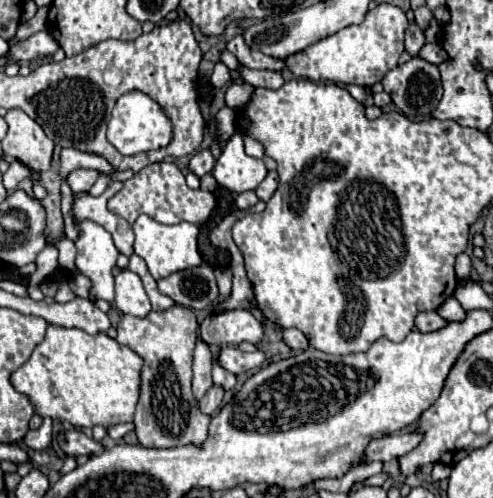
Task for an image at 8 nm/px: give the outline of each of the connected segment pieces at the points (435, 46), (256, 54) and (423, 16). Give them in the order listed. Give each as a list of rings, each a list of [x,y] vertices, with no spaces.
[[[426,43],[420,51],[420,57],[426,59],[428,63],[434,63],[434,65],[448,61],[448,53],[444,51],[444,47],[440,43]]]
[[[236,35],[228,47],[226,47],[230,53],[234,53],[238,57],[238,61],[248,67],[248,69],[268,69],[268,71],[282,71],[286,65],[284,65],[284,59],[274,59],[274,57],[268,57],[260,51],[254,51],[254,49],[248,49],[244,45],[244,41],[240,41],[240,35]]]
[[[420,7],[420,9],[414,11],[414,15],[416,15],[416,25],[418,25],[422,31],[426,31],[428,25],[430,25],[430,21],[432,21],[430,9],[428,9],[428,7]]]

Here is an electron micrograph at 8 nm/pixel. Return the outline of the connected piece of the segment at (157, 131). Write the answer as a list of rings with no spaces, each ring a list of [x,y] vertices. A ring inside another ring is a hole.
[[[128,91],[114,105],[112,119],[108,121],[108,141],[124,155],[136,155],[136,153],[144,153],[144,151],[150,151],[150,149],[162,149],[162,147],[168,147],[172,143],[172,121],[162,111],[162,107],[154,99],[150,99],[146,93]]]

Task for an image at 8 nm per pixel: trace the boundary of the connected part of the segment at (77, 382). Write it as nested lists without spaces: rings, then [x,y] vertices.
[[[48,325],[42,343],[36,345],[30,359],[10,375],[10,383],[18,393],[28,395],[36,415],[40,417],[60,419],[74,427],[94,427],[94,425],[108,427],[108,425],[132,421],[134,407],[140,393],[140,369],[142,369],[142,357],[136,355],[130,347],[110,339],[106,333],[88,335],[82,329]]]

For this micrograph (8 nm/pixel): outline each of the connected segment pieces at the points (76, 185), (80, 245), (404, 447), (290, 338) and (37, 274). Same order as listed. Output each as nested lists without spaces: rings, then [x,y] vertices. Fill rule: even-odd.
[[[76,169],[68,175],[68,185],[74,192],[89,192],[96,179],[98,173],[94,169]]]
[[[78,221],[76,239],[76,268],[92,279],[92,295],[112,303],[115,297],[112,269],[116,267],[119,251],[114,247],[112,235],[94,221]]]
[[[410,431],[404,435],[388,435],[382,439],[374,439],[364,451],[364,463],[372,463],[372,461],[388,463],[392,459],[398,459],[410,453],[422,441],[422,437],[424,435],[420,431]]]
[[[284,329],[284,341],[290,349],[296,349],[296,351],[304,351],[308,349],[308,339],[302,331],[298,329]]]
[[[46,245],[44,251],[38,255],[36,259],[36,271],[30,275],[30,283],[28,283],[28,293],[34,301],[42,301],[44,295],[40,291],[40,281],[44,281],[50,273],[54,273],[58,267],[58,249],[54,245]]]

